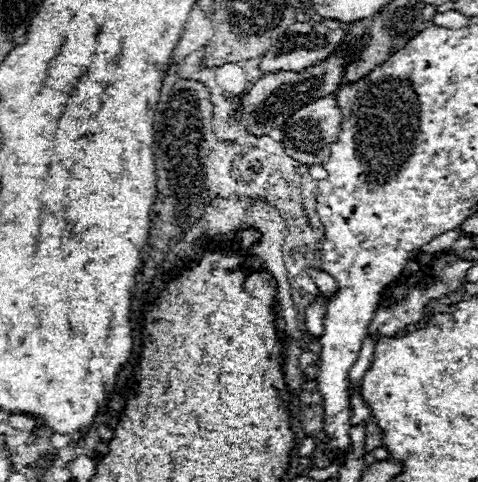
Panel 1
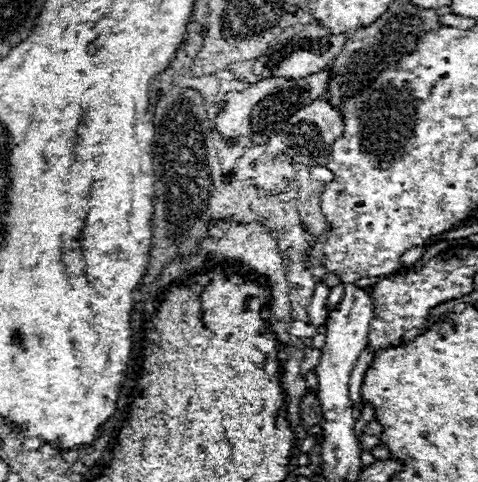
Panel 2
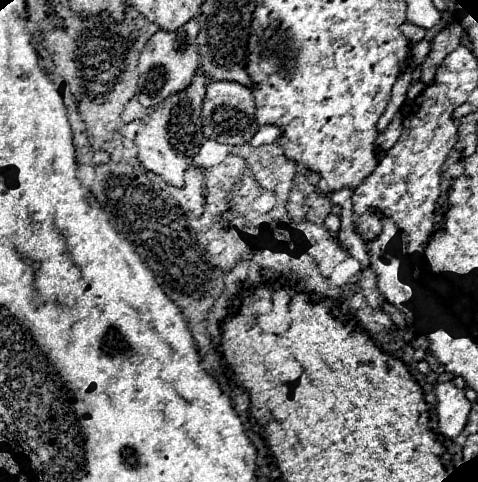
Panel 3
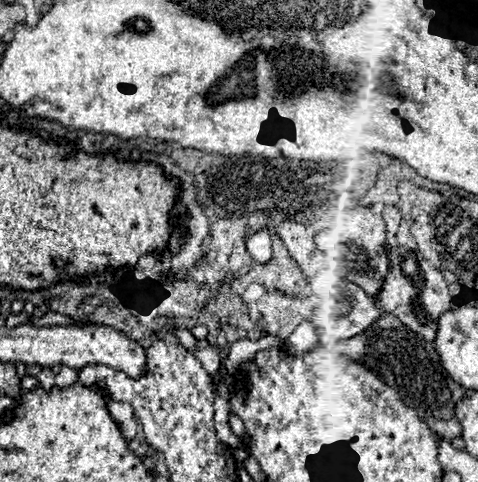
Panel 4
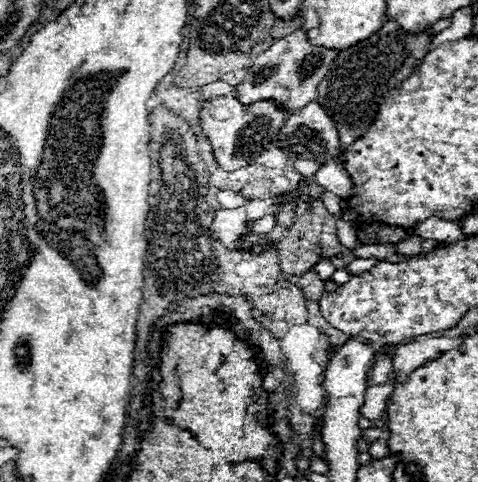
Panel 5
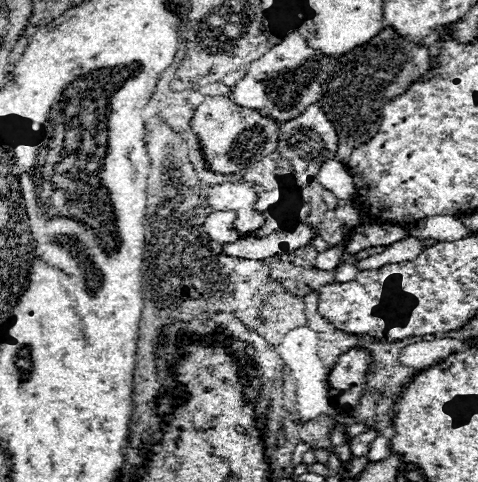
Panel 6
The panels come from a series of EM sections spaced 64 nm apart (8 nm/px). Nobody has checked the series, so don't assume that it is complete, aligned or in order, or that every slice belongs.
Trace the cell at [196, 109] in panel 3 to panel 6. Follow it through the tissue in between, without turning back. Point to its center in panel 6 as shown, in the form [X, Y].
[231, 137]

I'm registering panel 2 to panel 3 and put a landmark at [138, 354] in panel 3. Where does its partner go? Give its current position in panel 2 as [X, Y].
[89, 265]

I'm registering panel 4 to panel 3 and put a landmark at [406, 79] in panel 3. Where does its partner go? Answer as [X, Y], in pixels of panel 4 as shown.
[256, 479]

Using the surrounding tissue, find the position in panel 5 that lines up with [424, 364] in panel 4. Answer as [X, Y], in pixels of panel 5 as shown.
[364, 54]

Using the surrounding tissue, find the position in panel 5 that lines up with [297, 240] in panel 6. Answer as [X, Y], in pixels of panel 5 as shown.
[297, 240]

